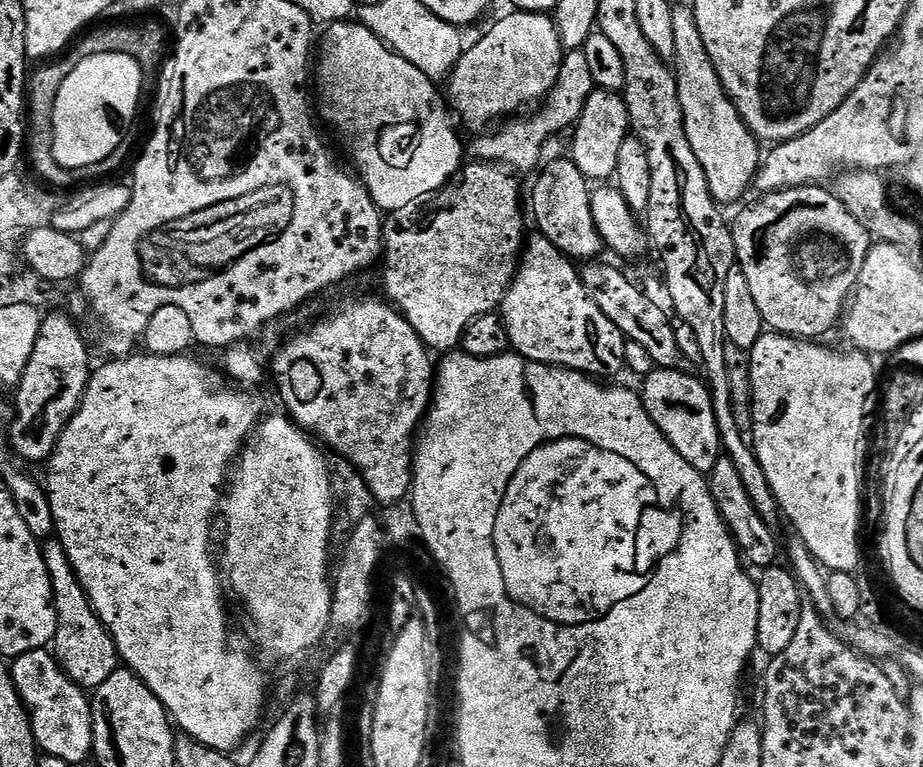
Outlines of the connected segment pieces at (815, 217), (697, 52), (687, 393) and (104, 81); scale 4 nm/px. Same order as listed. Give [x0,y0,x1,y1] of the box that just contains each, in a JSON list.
[[730,184,870,341],[672,3,762,206],[642,368,722,474],[54,52,146,170]]

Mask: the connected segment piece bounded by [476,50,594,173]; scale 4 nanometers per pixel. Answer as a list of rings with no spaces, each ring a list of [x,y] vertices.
[[[582,50],[569,51],[560,67],[558,82],[552,87],[551,94],[547,96],[539,109],[541,112],[537,116],[530,117],[529,120],[513,119],[503,125],[505,128],[501,132],[482,137],[476,144],[476,152],[480,155],[477,157],[484,162],[495,162],[501,166],[507,166],[517,173],[528,172],[532,167],[535,169],[541,163],[540,147],[543,146],[544,139],[554,135],[555,132],[562,131],[563,128],[571,129],[579,120],[593,91],[594,85],[590,66],[586,63],[586,54]]]

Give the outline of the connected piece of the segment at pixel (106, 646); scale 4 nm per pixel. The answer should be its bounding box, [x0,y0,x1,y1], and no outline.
[43,538,121,690]

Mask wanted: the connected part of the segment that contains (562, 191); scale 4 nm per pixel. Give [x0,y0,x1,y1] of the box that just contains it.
[532,158,605,262]

